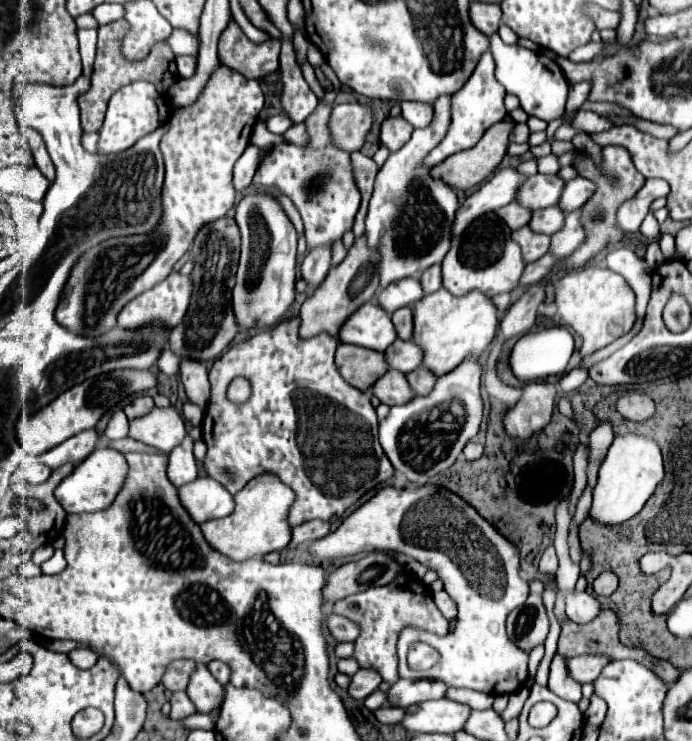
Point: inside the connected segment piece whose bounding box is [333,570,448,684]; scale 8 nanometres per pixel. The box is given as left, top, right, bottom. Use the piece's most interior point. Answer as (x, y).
(383, 612)

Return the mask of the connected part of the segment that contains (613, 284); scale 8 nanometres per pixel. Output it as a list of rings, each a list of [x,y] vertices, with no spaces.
[[[590,264],[576,270],[568,270],[558,280],[556,286],[558,312],[554,316],[554,322],[560,326],[572,326],[582,336],[580,354],[588,356],[632,330],[636,322],[634,304],[636,296],[622,276],[612,272],[610,268]]]

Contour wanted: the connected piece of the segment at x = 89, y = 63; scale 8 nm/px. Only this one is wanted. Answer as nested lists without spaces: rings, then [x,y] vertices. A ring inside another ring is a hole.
[[[78,30],[80,56],[82,56],[82,74],[92,76],[94,54],[96,54],[96,30]]]

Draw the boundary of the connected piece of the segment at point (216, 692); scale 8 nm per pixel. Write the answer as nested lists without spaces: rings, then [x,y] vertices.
[[[196,664],[192,678],[188,682],[188,696],[196,704],[198,712],[212,712],[222,704],[222,684],[210,674],[206,664]]]

